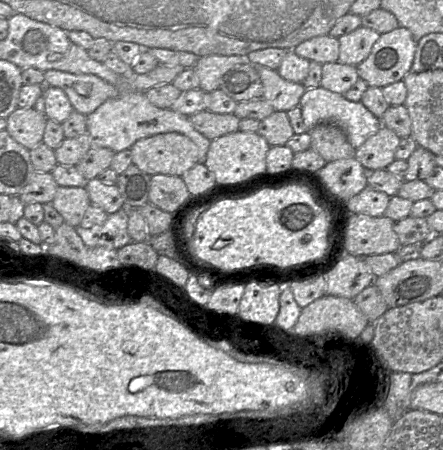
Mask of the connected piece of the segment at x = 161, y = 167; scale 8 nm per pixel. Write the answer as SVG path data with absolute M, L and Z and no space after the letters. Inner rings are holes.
M161 133L136 141L130 148L132 163L148 175L182 176L198 163L198 147L187 136Z

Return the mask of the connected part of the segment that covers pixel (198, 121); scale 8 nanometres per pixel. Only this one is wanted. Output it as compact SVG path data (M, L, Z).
M203 110L189 116L192 126L208 140L240 131L240 119L232 113L213 113Z

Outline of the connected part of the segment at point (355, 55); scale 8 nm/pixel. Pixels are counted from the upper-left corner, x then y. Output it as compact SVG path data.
M360 26L349 34L339 37L338 62L357 66L368 57L379 35L374 30Z

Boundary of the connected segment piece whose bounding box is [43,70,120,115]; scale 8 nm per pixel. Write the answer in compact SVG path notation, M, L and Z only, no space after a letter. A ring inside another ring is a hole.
M58 70L44 72L44 87L59 87L69 98L74 111L83 115L89 115L96 110L104 101L119 95L117 87L95 75L72 74Z

